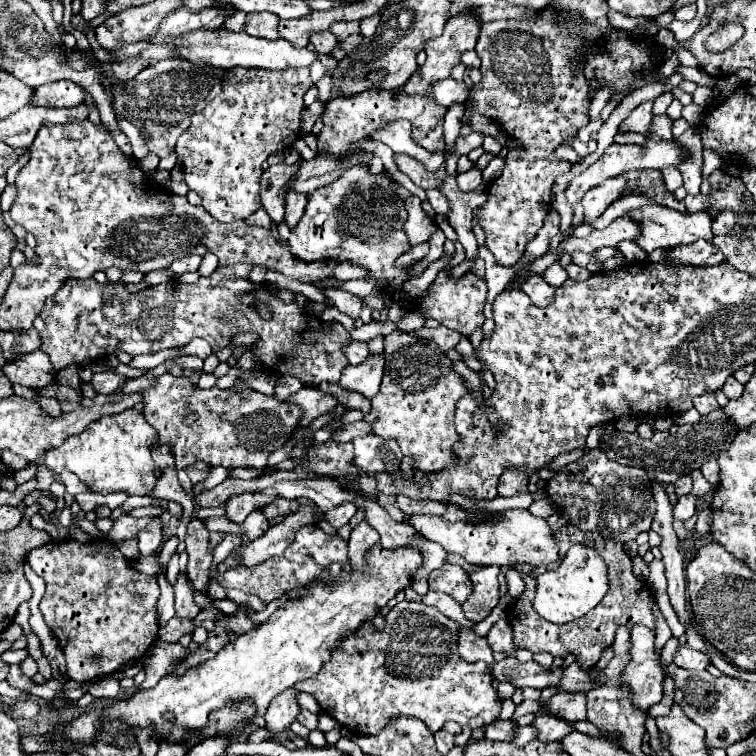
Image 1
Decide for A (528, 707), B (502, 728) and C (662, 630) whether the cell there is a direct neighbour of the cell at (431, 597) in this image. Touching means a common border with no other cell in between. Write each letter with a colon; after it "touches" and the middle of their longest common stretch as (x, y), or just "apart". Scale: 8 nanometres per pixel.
A: apart
B: apart
C: apart

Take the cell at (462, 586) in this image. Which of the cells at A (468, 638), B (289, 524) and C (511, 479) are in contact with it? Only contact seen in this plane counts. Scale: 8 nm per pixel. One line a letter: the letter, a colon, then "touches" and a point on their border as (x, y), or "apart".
A: apart
B: apart
C: apart

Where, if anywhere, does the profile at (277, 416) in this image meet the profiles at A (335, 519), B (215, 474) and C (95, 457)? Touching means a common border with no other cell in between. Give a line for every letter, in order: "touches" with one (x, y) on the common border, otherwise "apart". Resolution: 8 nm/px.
A: apart
B: touches (220, 465)
C: touches (152, 427)

